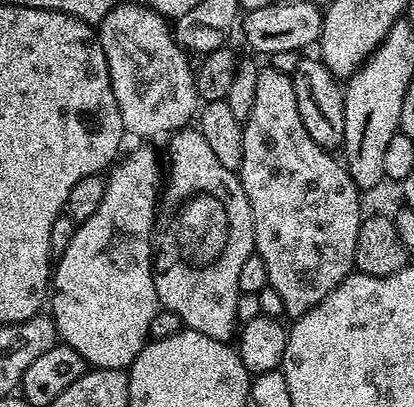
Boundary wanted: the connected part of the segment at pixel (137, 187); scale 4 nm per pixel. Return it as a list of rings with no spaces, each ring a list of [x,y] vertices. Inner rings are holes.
[[[139,144],[139,147],[132,154],[124,153],[110,167],[109,173],[106,175],[107,183],[105,184],[105,192],[101,196],[101,204],[97,204],[97,212],[93,212],[93,216],[89,216],[89,220],[76,225],[73,240],[69,240],[69,248],[65,248],[65,252],[58,255],[53,266],[53,293],[49,298],[49,310],[51,306],[49,317],[55,323],[56,335],[61,339],[62,345],[81,352],[81,356],[87,361],[88,367],[96,370],[127,370],[132,360],[147,345],[149,341],[149,320],[153,320],[153,316],[161,309],[159,297],[155,291],[155,275],[153,273],[153,231],[157,225],[155,205],[160,205],[161,202],[161,158],[160,155],[158,158],[147,146],[150,145]]]

